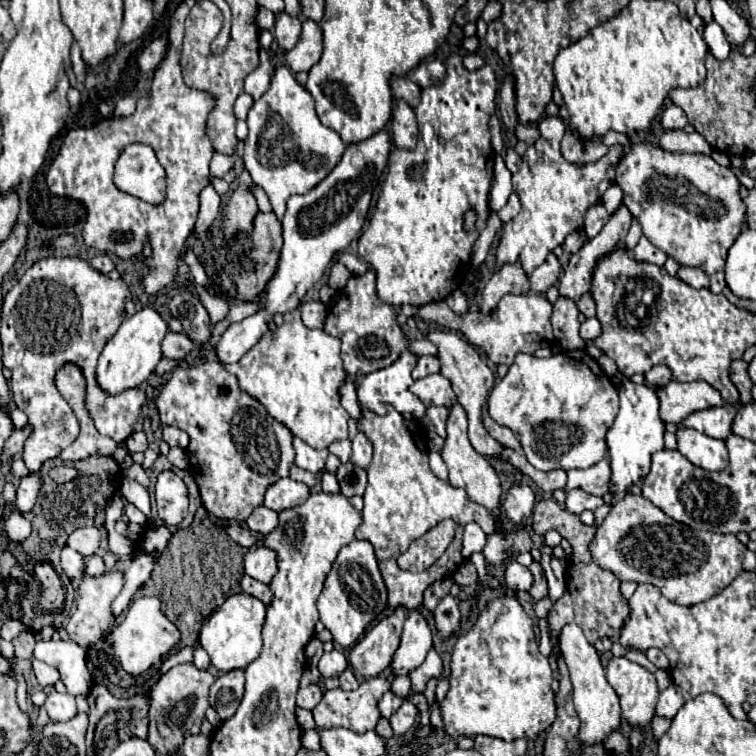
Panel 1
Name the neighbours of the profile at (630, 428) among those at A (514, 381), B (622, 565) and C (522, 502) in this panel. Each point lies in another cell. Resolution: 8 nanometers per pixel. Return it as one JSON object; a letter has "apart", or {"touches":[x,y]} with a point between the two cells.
{"A":{"touches":[612,422]},"B":{"touches":[620,497]},"C":"apart"}

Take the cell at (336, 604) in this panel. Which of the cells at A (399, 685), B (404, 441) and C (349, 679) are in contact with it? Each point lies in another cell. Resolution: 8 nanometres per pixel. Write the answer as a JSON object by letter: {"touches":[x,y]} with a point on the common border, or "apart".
{"A":"apart","B":{"touches":[376,560]},"C":"apart"}

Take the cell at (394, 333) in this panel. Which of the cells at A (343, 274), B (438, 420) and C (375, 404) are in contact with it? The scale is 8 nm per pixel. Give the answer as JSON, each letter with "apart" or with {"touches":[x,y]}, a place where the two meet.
{"A":{"touches":[346,283]},"B":"apart","C":{"touches":[390,364]}}

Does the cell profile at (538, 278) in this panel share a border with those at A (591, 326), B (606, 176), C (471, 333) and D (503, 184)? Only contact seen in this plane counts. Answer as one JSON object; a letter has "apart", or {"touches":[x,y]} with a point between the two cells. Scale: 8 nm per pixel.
{"A":"apart","B":{"touches":[540,264]},"C":{"touches":[537,293]},"D":"apart"}

